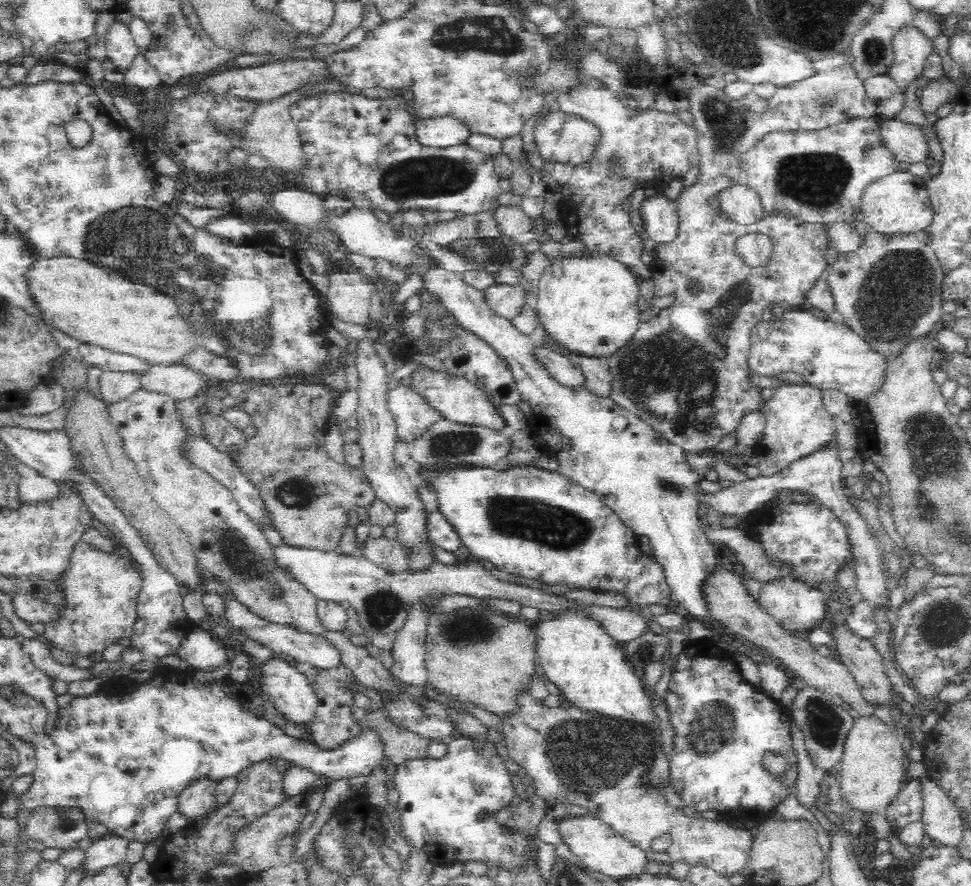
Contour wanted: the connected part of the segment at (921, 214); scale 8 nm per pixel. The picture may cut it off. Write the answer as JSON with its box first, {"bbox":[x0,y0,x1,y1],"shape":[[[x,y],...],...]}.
{"bbox":[859,172,933,236],"shape":[[[894,172],[889,176],[874,180],[864,190],[859,206],[862,220],[876,230],[887,236],[892,234],[906,234],[924,232],[933,219],[933,207],[929,193],[925,188],[923,178],[908,172]]]}

